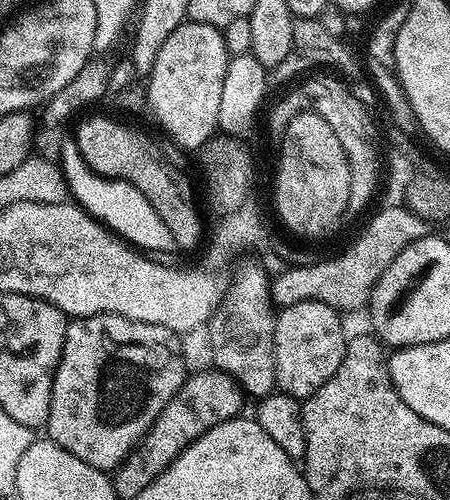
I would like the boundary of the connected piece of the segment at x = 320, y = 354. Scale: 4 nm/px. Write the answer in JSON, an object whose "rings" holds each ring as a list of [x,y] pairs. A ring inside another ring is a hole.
{"rings":[[[299,301],[282,306],[276,312],[274,353],[277,362],[277,384],[284,394],[299,400],[310,399],[339,369],[345,356],[347,334],[341,324],[342,316],[331,305]]]}

